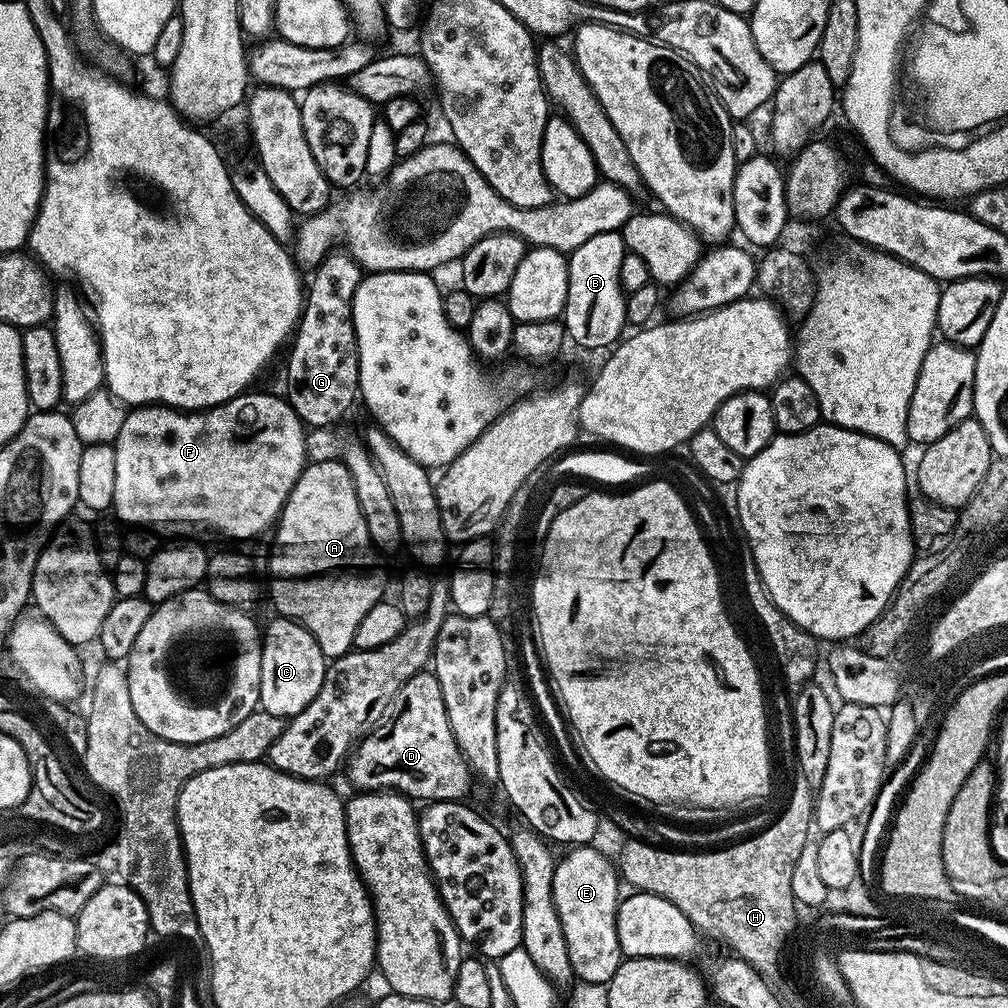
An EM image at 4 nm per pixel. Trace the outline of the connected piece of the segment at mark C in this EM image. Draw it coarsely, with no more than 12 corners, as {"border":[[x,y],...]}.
{"border":[[275,619],[262,632],[258,704],[291,718],[322,690],[311,632]]}

